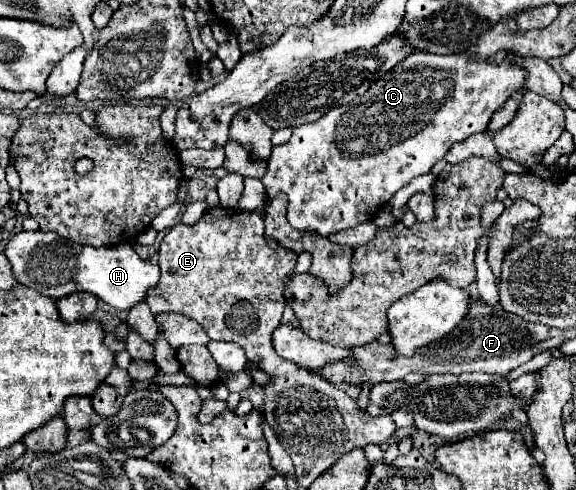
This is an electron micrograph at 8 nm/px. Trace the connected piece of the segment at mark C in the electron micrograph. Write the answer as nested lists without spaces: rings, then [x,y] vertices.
[[[415,52],[371,84],[363,96],[329,110],[313,124],[295,126],[289,142],[273,146],[267,160],[269,170],[263,176],[267,196],[285,192],[290,224],[298,230],[317,232],[319,236],[327,238],[331,234],[355,228],[371,220],[379,208],[383,208],[383,204],[387,204],[395,192],[409,184],[415,176],[429,174],[453,144],[467,140],[475,132],[485,132],[493,112],[507,98],[511,98],[513,92],[523,90],[523,80],[525,72],[511,62],[511,56],[505,58],[503,64],[493,64],[465,60],[461,54],[441,56],[431,52]]]

